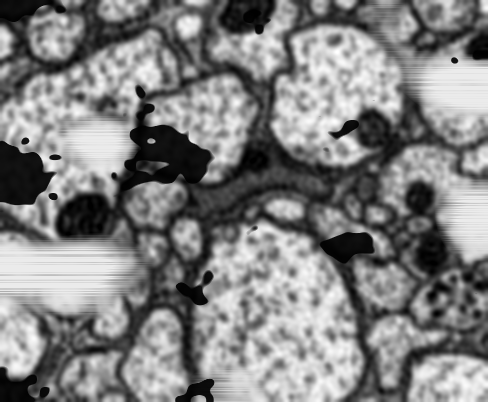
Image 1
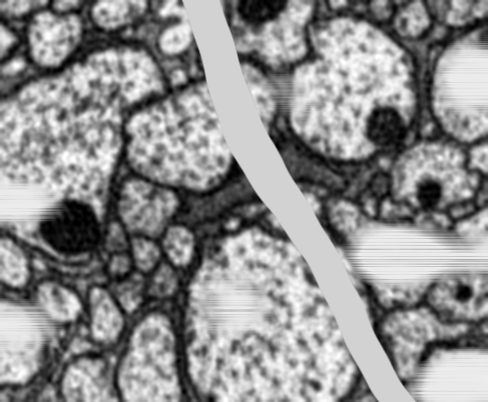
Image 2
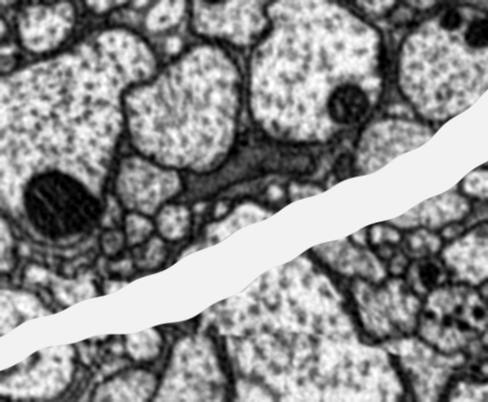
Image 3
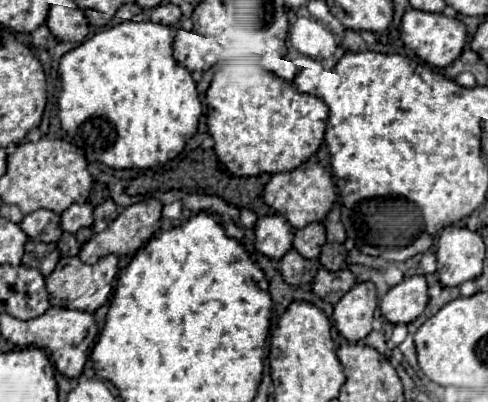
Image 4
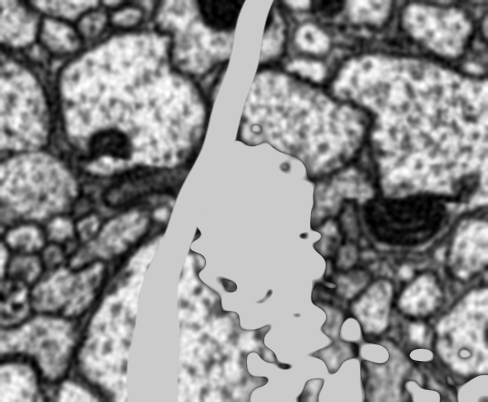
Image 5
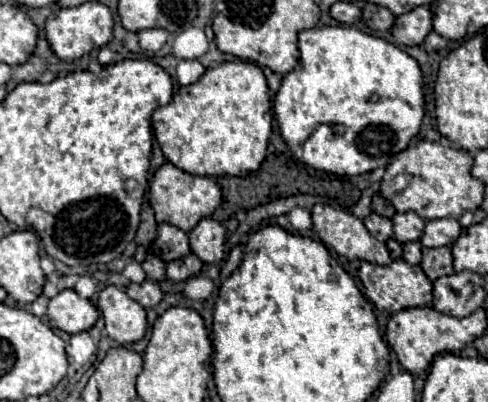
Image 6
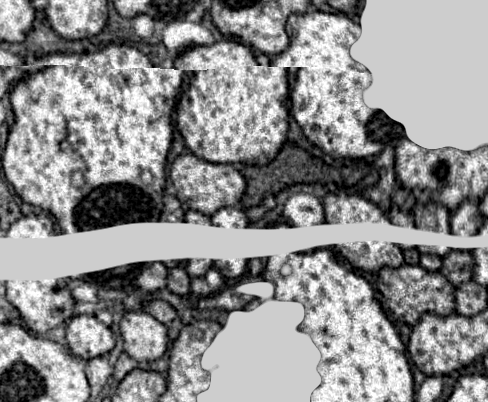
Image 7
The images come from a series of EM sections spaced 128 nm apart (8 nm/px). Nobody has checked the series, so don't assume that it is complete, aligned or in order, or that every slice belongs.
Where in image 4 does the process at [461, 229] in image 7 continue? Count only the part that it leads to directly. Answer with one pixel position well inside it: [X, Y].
[43, 225]

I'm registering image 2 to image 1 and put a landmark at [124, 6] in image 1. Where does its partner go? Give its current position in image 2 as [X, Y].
[115, 11]

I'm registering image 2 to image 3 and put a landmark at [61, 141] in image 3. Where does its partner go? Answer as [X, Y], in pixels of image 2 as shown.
[69, 172]

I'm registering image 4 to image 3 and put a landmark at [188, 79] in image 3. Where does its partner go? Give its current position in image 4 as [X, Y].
[262, 93]

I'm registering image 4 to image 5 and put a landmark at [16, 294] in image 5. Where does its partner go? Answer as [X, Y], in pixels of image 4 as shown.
[29, 283]

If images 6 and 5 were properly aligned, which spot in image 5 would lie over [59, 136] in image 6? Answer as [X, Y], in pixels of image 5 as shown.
[473, 133]

